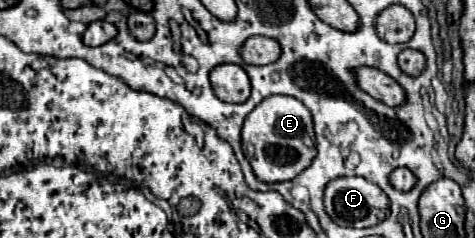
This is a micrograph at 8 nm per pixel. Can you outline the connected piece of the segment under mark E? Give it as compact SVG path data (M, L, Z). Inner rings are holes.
M267 96L263 98L253 112L245 118L243 130L241 130L243 144L253 144L255 152L251 158L251 168L261 182L283 182L293 180L297 174L301 174L311 160L317 154L315 148L315 134L313 134L313 122L311 112L303 102L299 102L293 96Z

